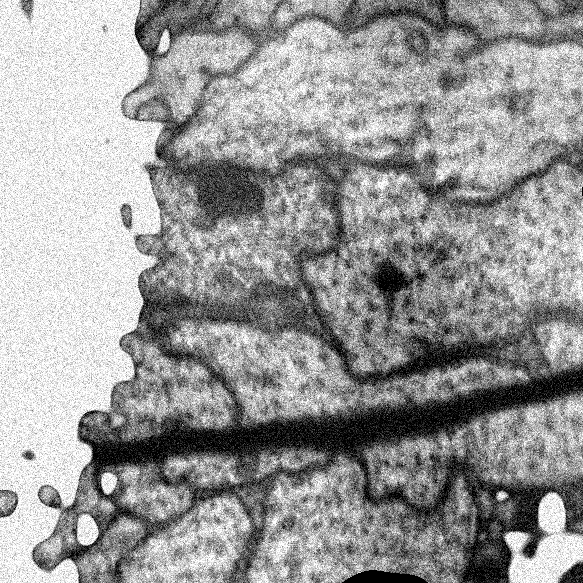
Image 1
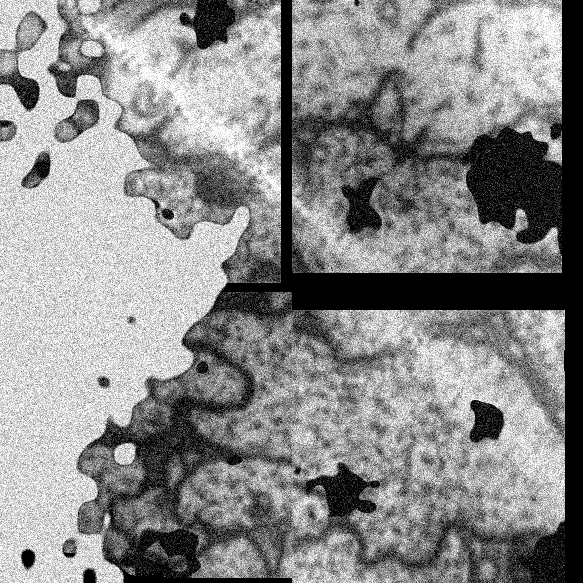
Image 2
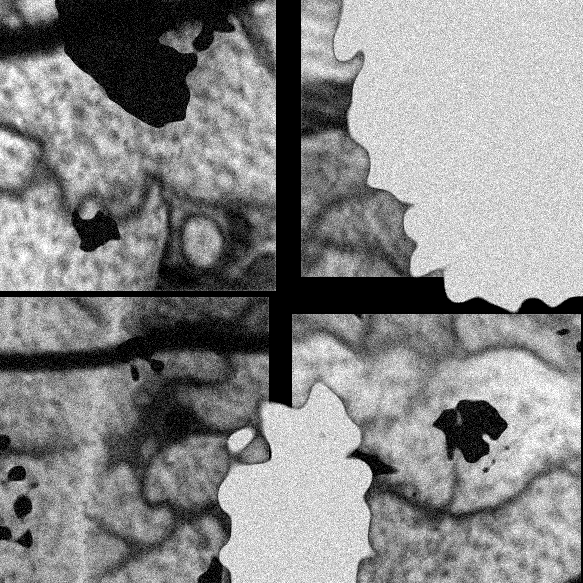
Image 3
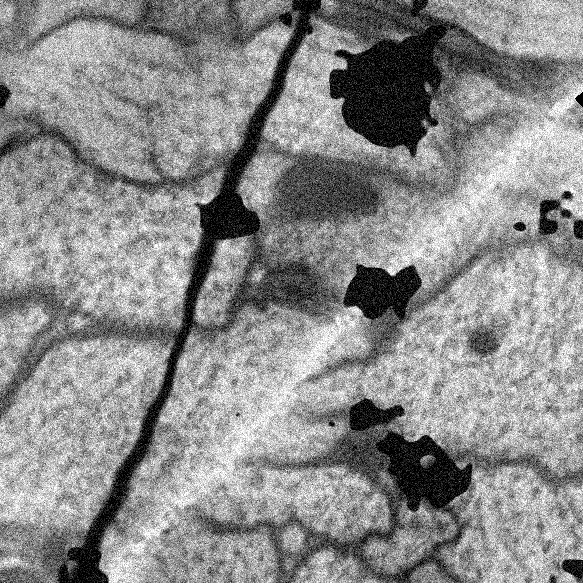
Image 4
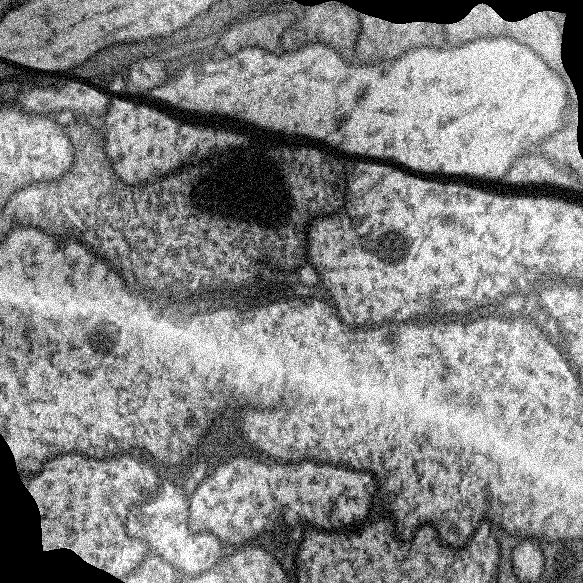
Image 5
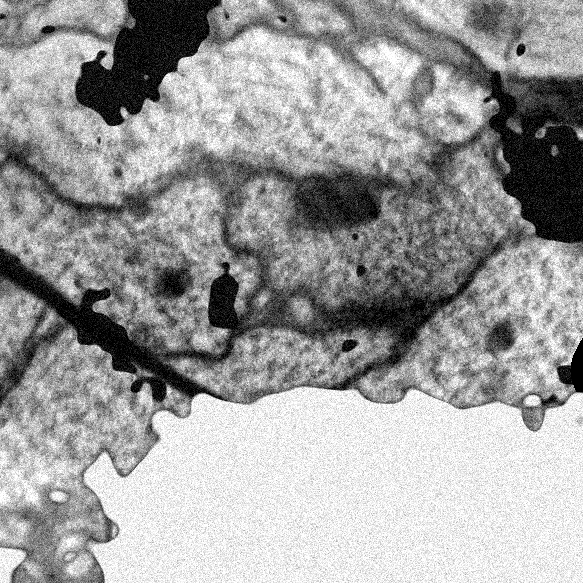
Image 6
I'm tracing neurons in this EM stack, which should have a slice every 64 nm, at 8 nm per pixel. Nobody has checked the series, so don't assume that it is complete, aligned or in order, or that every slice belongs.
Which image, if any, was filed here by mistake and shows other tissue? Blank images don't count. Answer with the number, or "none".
none

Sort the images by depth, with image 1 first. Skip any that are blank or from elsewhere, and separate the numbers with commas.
1, 2, 6, 3, 4, 5

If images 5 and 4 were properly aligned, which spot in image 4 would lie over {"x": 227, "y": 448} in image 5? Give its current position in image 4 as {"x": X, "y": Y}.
{"x": 352, "y": 456}

